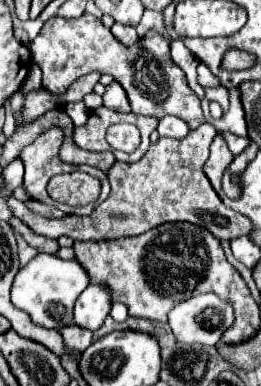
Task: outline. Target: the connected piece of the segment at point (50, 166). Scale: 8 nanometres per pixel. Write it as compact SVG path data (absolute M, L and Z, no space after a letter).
M50 128L48 132L42 132L32 144L28 144L20 158L24 160L26 166L26 174L24 174L24 190L30 198L44 202L48 206L54 206L66 214L76 214L76 216L90 216L94 206L80 206L80 208L72 208L72 206L60 206L58 202L54 202L48 192L46 192L46 184L54 174L64 174L64 172L76 172L76 166L68 166L60 160L58 152L62 146L62 128Z

